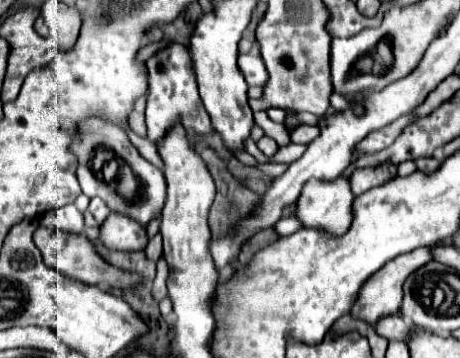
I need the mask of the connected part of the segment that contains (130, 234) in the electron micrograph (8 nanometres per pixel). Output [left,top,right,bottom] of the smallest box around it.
[100,213,148,251]

